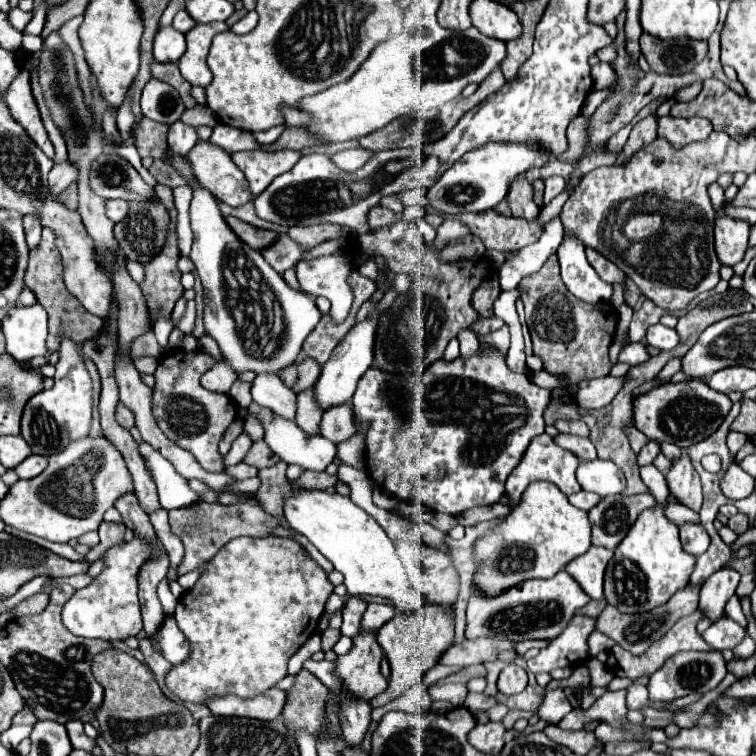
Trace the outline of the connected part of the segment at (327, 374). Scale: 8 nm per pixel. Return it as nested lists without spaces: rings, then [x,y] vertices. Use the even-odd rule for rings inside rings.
[[[378,318],[358,322],[352,328],[352,332],[348,332],[348,336],[334,348],[330,360],[324,364],[324,368],[320,372],[318,382],[314,384],[314,398],[316,398],[316,404],[322,412],[326,412],[326,408],[334,408],[334,406],[340,406],[340,404],[350,404],[358,380],[372,366],[376,326],[378,326]]]

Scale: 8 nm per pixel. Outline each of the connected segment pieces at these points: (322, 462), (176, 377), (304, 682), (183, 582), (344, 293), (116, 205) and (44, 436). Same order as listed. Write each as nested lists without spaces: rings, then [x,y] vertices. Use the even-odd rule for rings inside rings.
[[[250,404],[250,406],[248,406],[248,414],[256,414],[256,416],[264,422],[264,428],[266,428],[264,440],[266,440],[266,444],[268,444],[268,446],[272,448],[272,452],[278,454],[278,458],[284,460],[286,464],[298,464],[298,466],[304,468],[304,470],[324,472],[326,466],[336,458],[336,446],[334,446],[330,440],[326,440],[324,436],[308,436],[296,422],[278,418],[276,414],[272,414],[272,410],[268,410],[268,408],[264,408],[264,406],[258,406],[258,404]]]
[[[172,350],[162,356],[154,374],[154,418],[160,430],[172,442],[178,442],[178,446],[192,452],[204,470],[222,472],[222,454],[218,452],[218,442],[226,428],[236,420],[236,404],[228,394],[210,392],[200,386],[200,376],[212,368],[214,362],[216,360],[212,356],[200,350]]]
[[[306,670],[296,674],[294,686],[288,690],[288,704],[284,704],[282,718],[290,724],[290,734],[302,728],[316,736],[322,730],[324,698],[328,688]]]
[[[196,568],[196,570],[188,572],[188,574],[182,574],[182,576],[178,578],[178,584],[180,584],[184,590],[190,590],[190,588],[196,584],[196,580],[200,578],[200,574],[202,574],[200,568]]]
[[[346,252],[300,262],[296,266],[300,288],[314,296],[326,296],[332,302],[330,320],[334,324],[344,322],[352,306],[352,290],[346,282],[350,270],[350,256]]]
[[[106,200],[106,216],[112,222],[120,222],[128,214],[126,200]]]
[[[66,338],[62,340],[60,356],[62,358],[56,364],[54,386],[30,398],[22,414],[22,438],[30,444],[32,454],[40,456],[52,456],[64,450],[68,442],[88,436],[92,420],[92,380],[80,356],[80,346]]]

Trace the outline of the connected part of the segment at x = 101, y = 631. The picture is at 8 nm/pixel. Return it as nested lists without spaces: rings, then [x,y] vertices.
[[[134,537],[130,542],[122,542],[108,548],[102,556],[104,570],[88,586],[74,592],[74,596],[66,602],[62,610],[64,626],[76,636],[102,638],[108,642],[136,636],[142,630],[140,604],[138,604],[138,572],[142,564],[162,554],[164,548],[158,538],[150,543]]]

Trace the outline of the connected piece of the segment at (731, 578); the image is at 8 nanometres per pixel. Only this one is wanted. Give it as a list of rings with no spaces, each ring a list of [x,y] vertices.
[[[720,568],[702,584],[700,610],[706,614],[710,622],[722,617],[729,598],[736,594],[738,582],[740,582],[740,574],[736,570]]]

